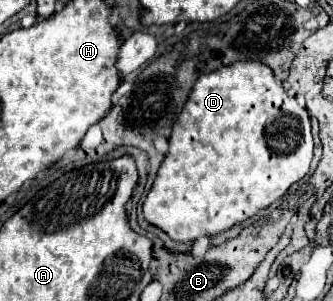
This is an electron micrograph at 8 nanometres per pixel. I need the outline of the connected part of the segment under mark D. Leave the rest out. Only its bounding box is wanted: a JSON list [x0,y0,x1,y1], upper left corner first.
[143,61,313,243]

